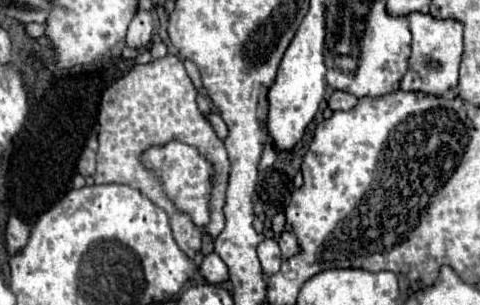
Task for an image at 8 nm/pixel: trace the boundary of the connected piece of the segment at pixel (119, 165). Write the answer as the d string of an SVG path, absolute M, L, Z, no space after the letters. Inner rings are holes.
M167 53L165 57L153 59L151 63L135 65L127 75L123 75L107 91L103 91L101 107L99 107L97 171L93 175L95 183L127 183L127 185L139 189L155 205L163 207L171 217L171 229L173 229L173 237L175 237L177 245L189 257L195 257L195 253L201 249L203 233L217 237L223 231L225 187L227 187L227 177L229 177L229 169L231 169L223 141L215 135L211 123L201 115L195 99L197 99L197 89L193 87L191 79L187 77L183 61L177 55ZM171 139L177 139L177 141L197 147L215 165L215 189L213 189L213 197L211 197L211 213L213 215L211 215L211 223L205 229L195 227L187 215L183 215L181 211L175 209L175 205L165 197L157 175L153 171L145 169L143 163L139 161L139 157L145 149L149 149L151 145L165 145Z

